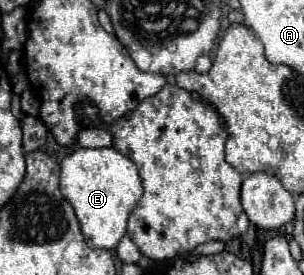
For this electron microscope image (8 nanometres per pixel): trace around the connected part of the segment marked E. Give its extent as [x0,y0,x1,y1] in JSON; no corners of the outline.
[60,147,144,251]

